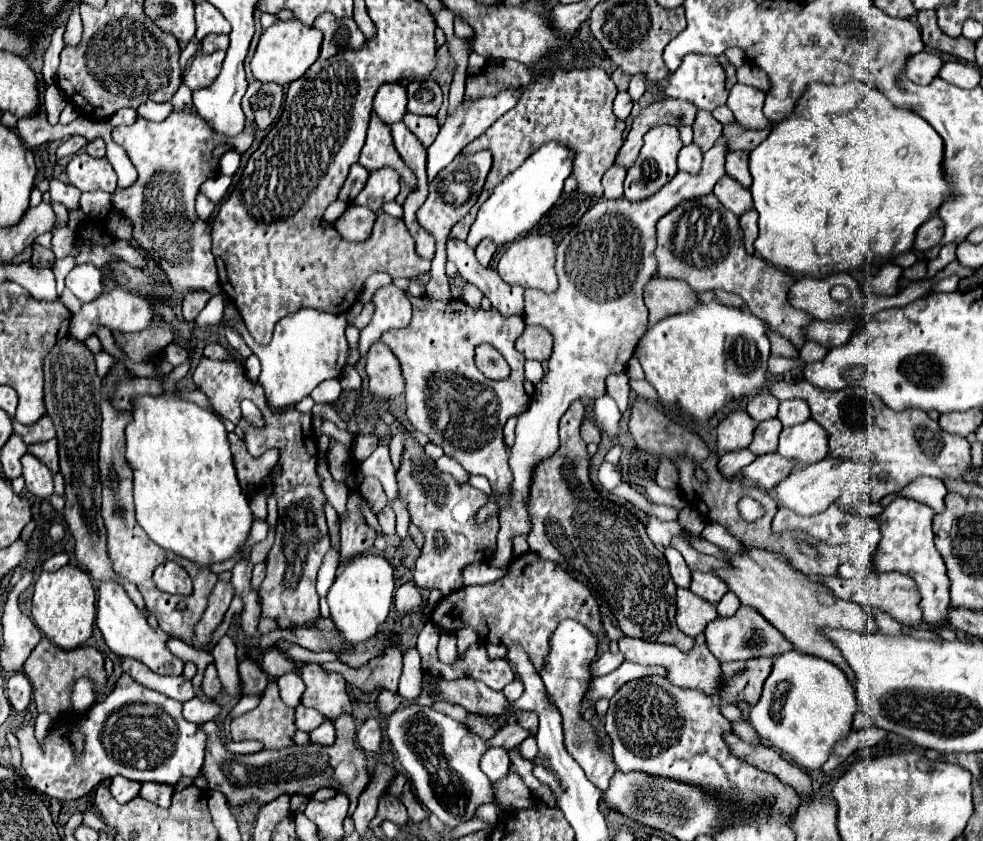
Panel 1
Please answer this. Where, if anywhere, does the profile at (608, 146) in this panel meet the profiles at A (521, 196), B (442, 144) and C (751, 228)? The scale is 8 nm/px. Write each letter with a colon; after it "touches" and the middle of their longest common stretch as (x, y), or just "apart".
A: touches (518, 167)
B: touches (500, 117)
C: apart

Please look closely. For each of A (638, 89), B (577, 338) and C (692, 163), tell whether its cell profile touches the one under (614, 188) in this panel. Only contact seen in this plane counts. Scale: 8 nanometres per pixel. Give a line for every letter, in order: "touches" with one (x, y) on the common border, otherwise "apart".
A: apart
B: touches (612, 198)
C: apart

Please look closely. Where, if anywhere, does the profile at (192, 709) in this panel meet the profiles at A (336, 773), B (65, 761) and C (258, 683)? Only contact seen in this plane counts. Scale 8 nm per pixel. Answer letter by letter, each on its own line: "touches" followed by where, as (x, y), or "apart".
A: touches (207, 722)
B: touches (188, 719)
C: apart

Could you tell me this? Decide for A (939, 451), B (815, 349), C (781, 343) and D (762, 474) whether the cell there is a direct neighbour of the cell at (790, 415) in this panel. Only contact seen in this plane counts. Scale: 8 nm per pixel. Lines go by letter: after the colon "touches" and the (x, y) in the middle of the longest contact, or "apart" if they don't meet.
A: touches (803, 401)
B: apart
C: apart
D: apart

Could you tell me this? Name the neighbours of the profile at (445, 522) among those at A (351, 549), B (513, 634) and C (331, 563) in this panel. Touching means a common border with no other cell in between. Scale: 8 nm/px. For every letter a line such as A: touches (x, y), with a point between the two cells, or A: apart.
A: apart
B: touches (454, 591)
C: apart

